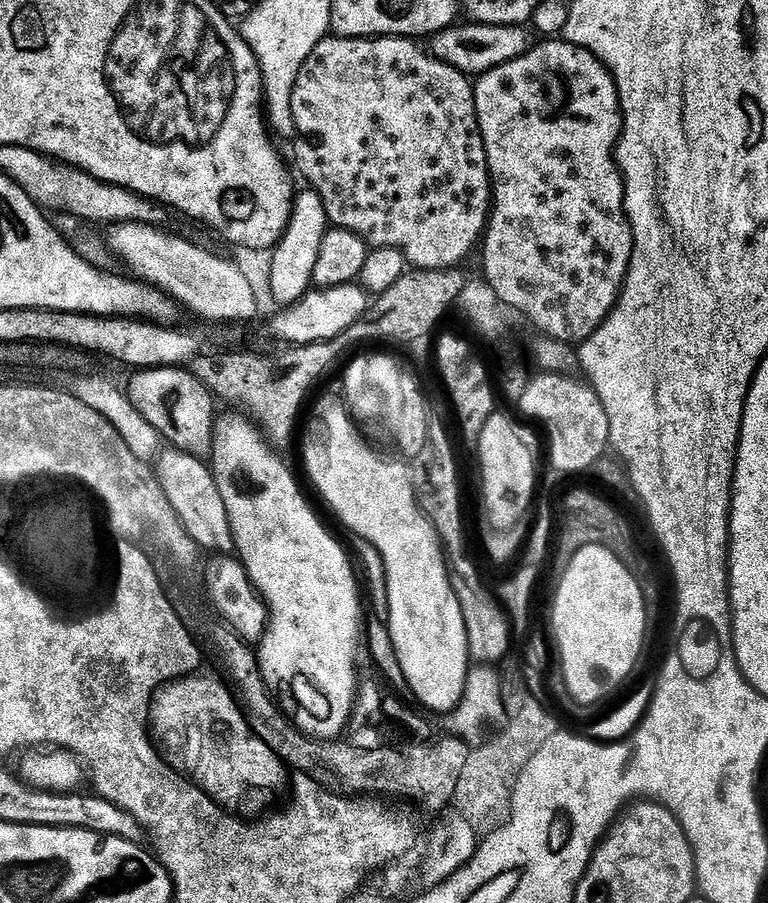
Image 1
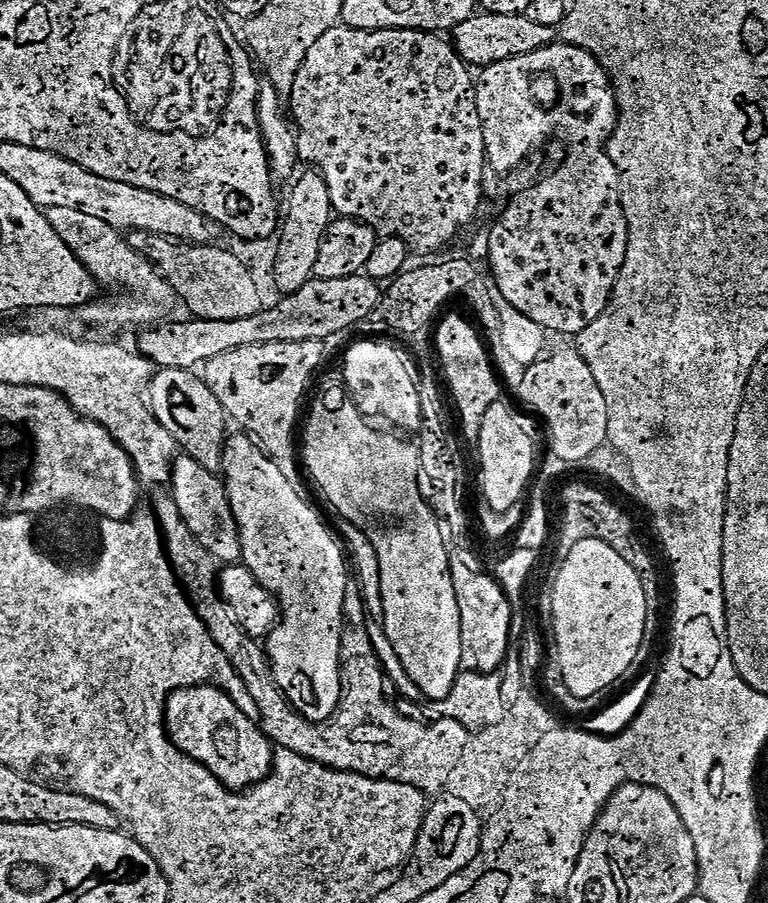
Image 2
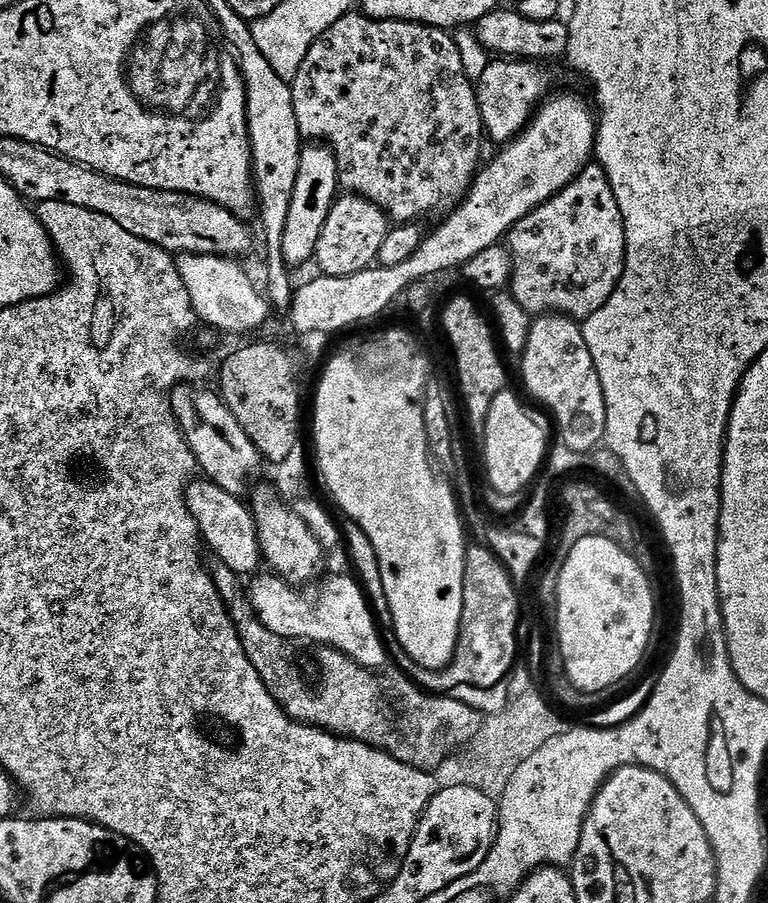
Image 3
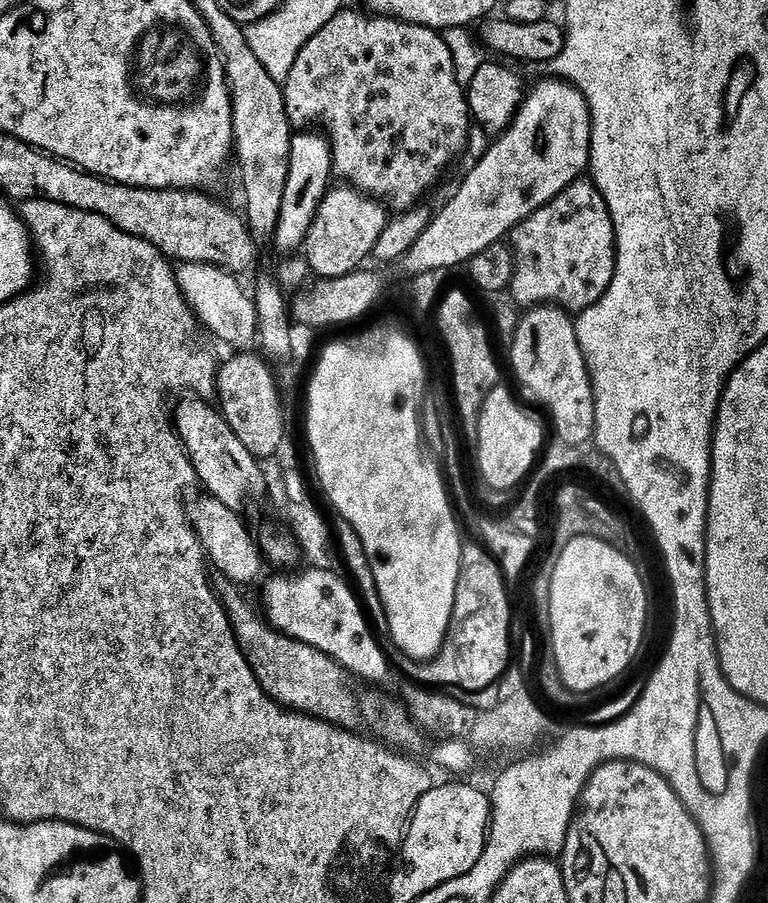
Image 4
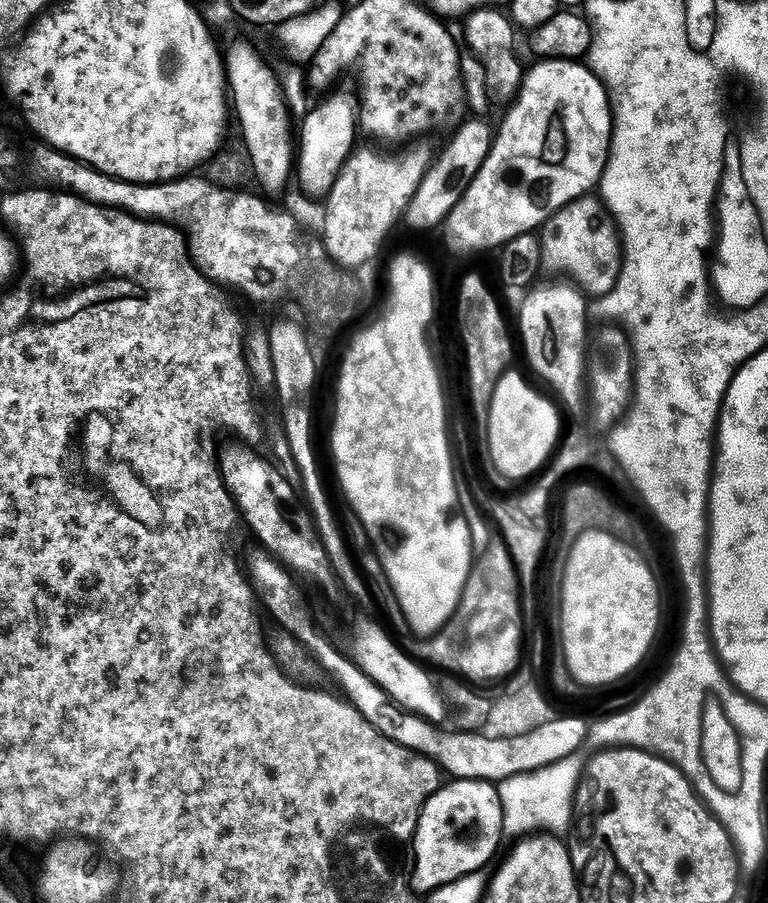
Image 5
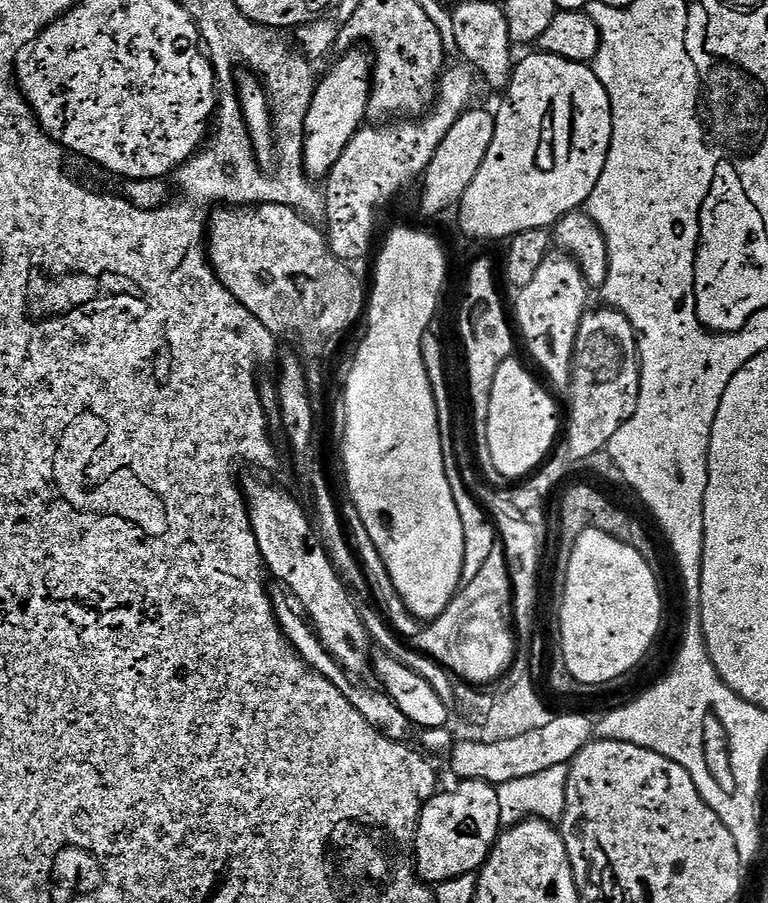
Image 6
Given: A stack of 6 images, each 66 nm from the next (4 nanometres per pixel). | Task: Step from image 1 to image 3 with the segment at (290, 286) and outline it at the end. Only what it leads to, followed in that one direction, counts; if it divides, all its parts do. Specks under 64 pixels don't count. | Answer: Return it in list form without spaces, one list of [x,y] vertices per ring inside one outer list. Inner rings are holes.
[[[308,146],[301,151],[298,182],[294,182],[294,198],[290,198],[290,214],[286,217],[286,230],[282,234],[284,263],[292,270],[315,257],[322,226],[326,226],[326,218],[338,199],[336,158],[331,151],[318,148],[321,147]]]

